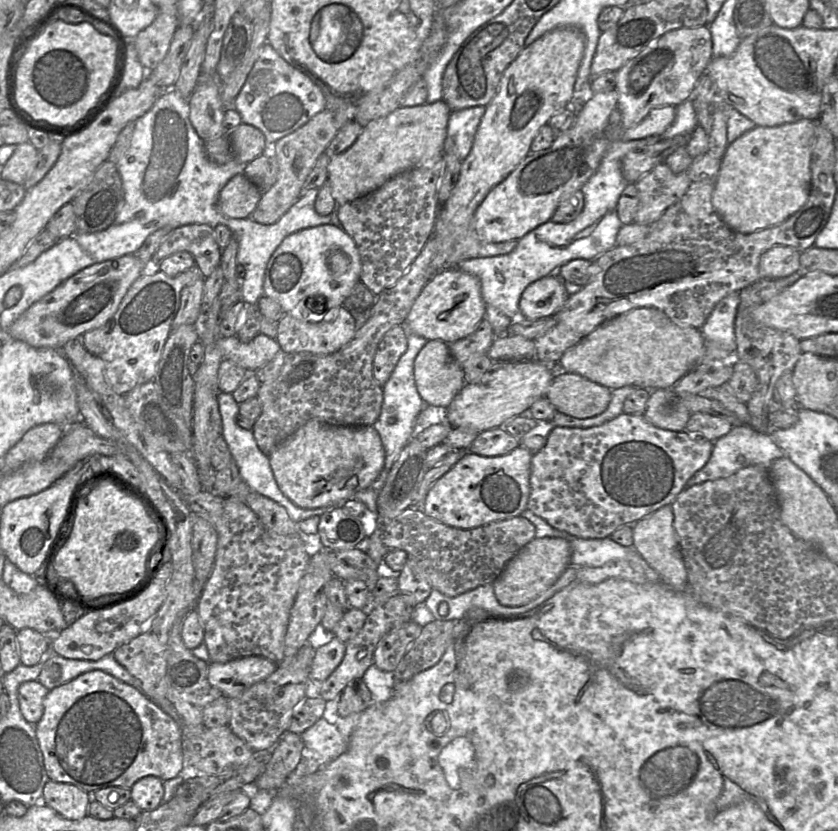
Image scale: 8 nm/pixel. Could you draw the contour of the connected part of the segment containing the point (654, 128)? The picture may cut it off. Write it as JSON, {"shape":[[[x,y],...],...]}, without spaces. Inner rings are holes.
{"shape":[[[661,106],[652,109],[635,127],[624,129],[621,141],[644,139],[661,135],[674,121],[676,107]]]}

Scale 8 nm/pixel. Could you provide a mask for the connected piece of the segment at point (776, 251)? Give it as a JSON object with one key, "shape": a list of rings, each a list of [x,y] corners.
{"shape":[[[775,246],[762,254],[759,263],[761,278],[784,278],[796,273],[801,252],[791,246]]]}

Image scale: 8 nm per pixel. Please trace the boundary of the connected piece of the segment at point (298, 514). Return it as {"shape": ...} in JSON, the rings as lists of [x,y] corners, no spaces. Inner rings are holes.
{"shape":[[[218,392],[218,406],[222,419],[223,437],[233,460],[236,462],[242,481],[247,484],[251,491],[255,491],[279,503],[286,509],[289,518],[296,523],[312,516],[321,516],[336,508],[336,506],[325,506],[315,509],[305,509],[298,507],[290,501],[279,489],[271,469],[269,458],[258,447],[253,432],[243,429],[237,424],[239,404],[234,399],[232,393]]]}

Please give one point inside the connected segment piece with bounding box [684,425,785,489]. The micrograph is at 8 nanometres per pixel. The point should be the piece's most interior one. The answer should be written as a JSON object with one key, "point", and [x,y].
{"point":[742,446]}

